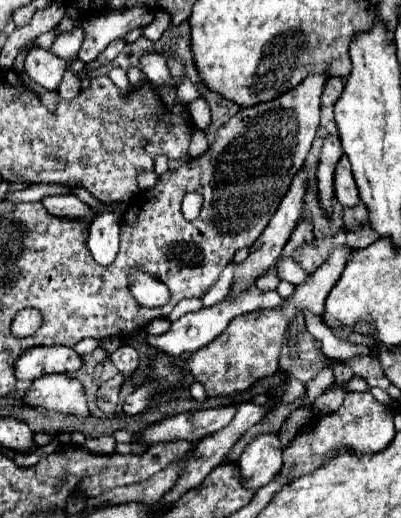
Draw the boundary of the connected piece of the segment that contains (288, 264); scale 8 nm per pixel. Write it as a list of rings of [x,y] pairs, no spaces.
[[[279,258],[269,270],[275,270],[277,272],[277,276],[281,278],[281,280],[287,280],[287,282],[291,282],[291,284],[301,284],[301,282],[305,282],[305,272],[301,270],[301,266],[293,260],[293,258]]]

